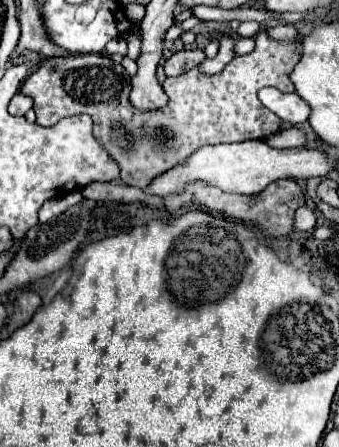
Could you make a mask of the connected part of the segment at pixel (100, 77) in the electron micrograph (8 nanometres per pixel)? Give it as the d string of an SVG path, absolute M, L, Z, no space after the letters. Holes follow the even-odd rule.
M259 31L255 37L255 49L247 55L235 57L221 73L217 75L205 75L199 69L191 69L179 77L173 77L171 81L165 81L165 91L169 95L169 103L157 111L137 111L129 103L129 91L131 91L131 79L129 73L119 65L113 63L109 57L103 55L73 55L73 57L51 57L45 59L37 71L33 71L21 85L21 93L31 97L35 101L33 109L37 113L37 123L43 127L55 125L63 117L87 113L93 117L93 133L95 139L105 145L109 155L119 163L121 167L121 181L145 189L157 175L181 165L193 151L197 151L203 145L215 145L215 143L233 143L233 141L267 141L273 135L277 135L283 127L283 121L273 115L269 109L261 105L257 99L257 91L261 87L275 87L283 93L293 93L295 87L289 78L293 67L301 59L301 35L293 43L279 43L267 39L265 31ZM121 127L125 135L129 137L129 147L121 147L117 141L113 141L113 131Z

